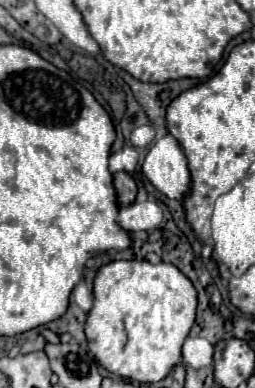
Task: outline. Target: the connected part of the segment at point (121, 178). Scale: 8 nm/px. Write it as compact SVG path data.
M118 171L114 173L114 187L118 193L118 203L120 207L128 207L136 199L136 181L130 173Z

